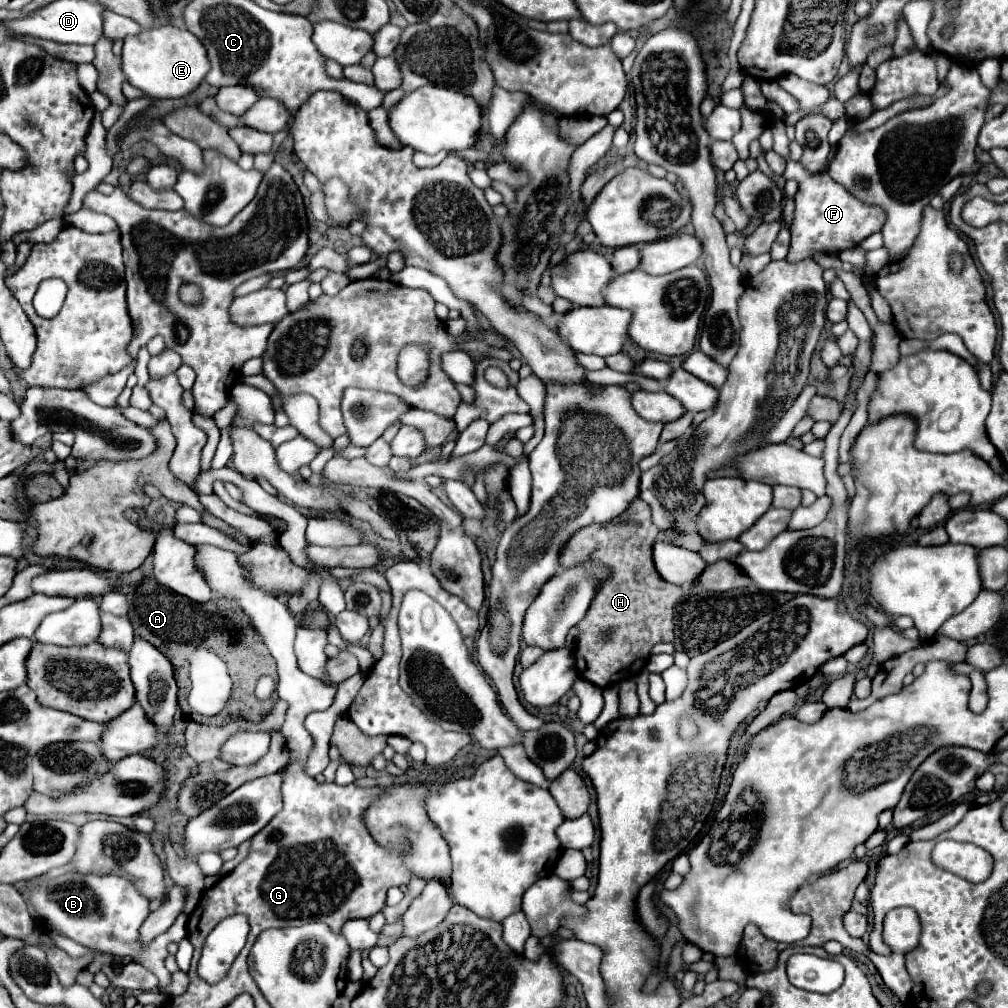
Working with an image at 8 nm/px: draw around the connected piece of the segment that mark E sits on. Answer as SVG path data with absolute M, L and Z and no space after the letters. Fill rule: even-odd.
M160 25L124 39L122 71L126 79L148 97L178 99L192 93L204 81L210 71L210 61L202 41L198 41L188 29Z

